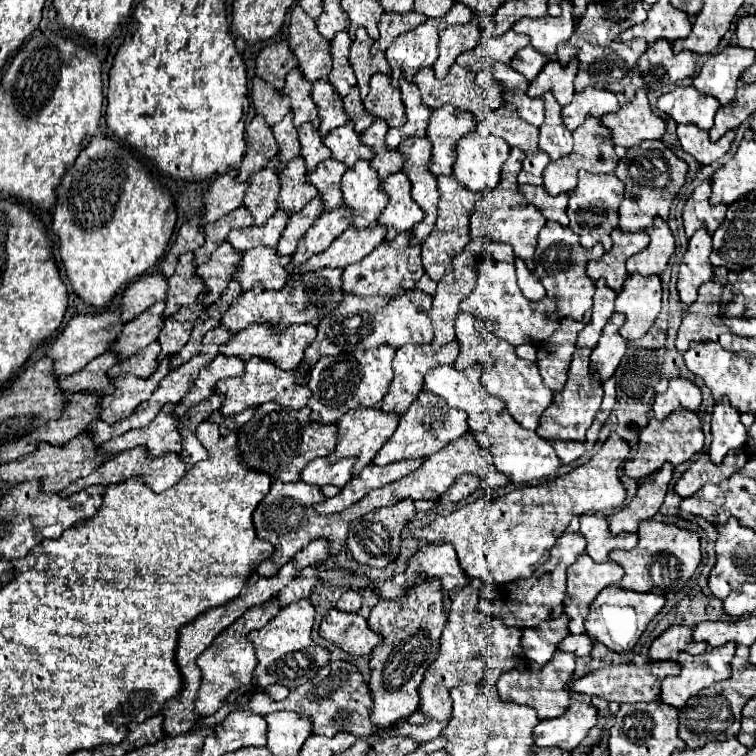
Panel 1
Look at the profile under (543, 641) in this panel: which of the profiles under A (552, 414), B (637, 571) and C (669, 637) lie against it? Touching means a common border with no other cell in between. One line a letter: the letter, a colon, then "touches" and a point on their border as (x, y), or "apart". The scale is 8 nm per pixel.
A: apart
B: apart
C: apart

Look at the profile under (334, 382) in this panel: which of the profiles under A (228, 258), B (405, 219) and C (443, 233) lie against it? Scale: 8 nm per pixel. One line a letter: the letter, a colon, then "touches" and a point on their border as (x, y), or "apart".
A: apart
B: apart
C: apart

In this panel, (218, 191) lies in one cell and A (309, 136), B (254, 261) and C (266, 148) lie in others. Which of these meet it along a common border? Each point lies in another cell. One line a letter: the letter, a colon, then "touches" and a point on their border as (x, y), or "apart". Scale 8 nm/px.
A: apart
B: apart
C: touches (236, 177)

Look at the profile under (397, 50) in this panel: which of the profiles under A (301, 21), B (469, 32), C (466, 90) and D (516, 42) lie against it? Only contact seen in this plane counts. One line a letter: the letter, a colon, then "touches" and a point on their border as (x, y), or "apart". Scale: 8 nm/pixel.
A: apart
B: touches (442, 31)
C: touches (419, 70)
D: apart

